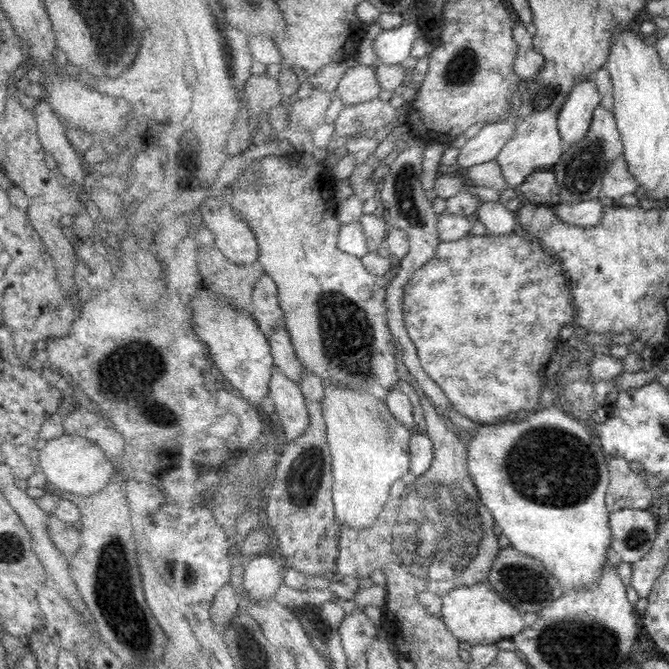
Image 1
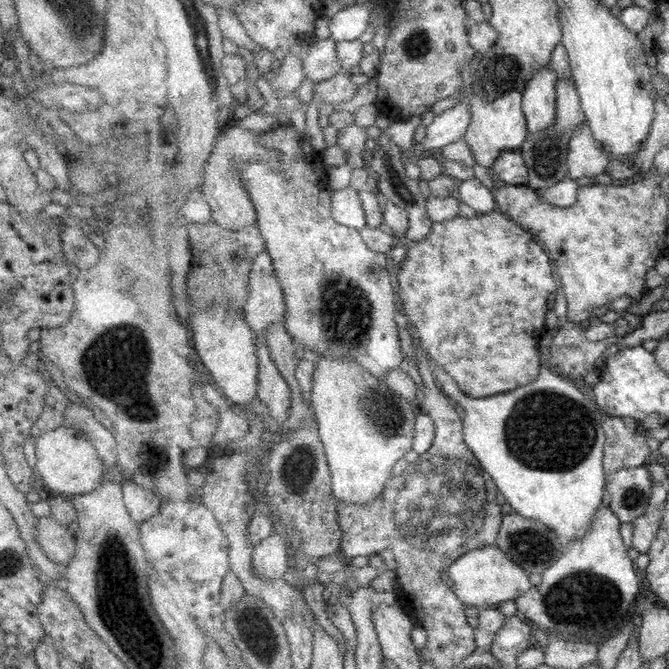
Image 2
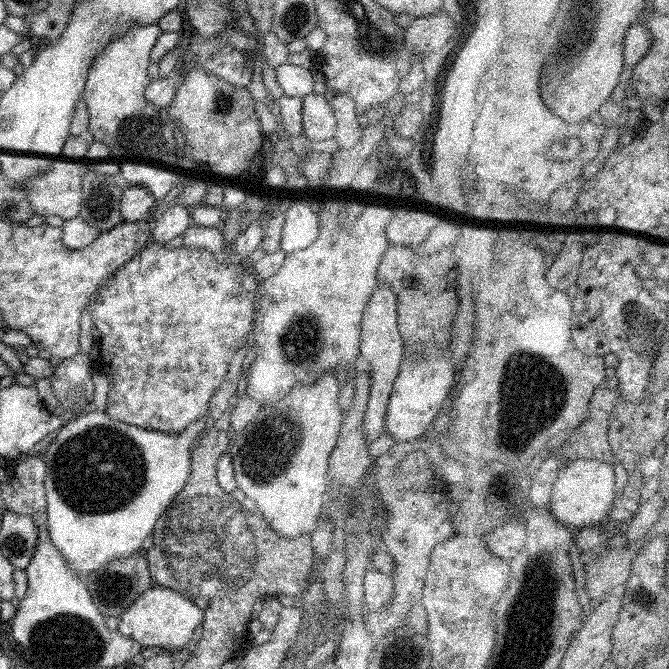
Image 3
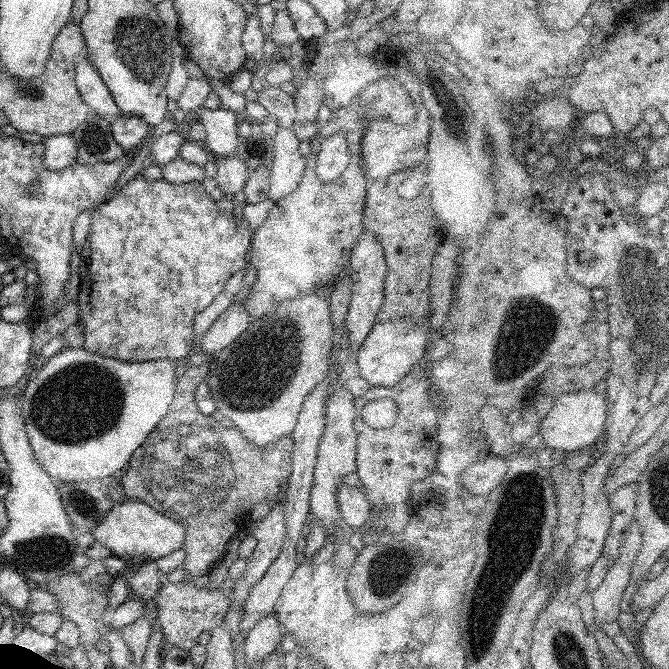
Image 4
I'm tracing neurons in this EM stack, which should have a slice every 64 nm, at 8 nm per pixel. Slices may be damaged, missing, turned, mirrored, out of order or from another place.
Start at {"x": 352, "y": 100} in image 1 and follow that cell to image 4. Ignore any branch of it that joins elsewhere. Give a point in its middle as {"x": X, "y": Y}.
{"x": 308, "y": 28}

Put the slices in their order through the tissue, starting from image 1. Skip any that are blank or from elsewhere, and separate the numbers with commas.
1, 2, 3, 4

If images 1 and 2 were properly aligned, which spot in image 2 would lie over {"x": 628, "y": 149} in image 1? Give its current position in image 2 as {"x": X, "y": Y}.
{"x": 592, "y": 128}

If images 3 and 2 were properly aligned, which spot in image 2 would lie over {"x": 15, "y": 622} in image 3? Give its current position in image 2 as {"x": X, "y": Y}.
{"x": 634, "y": 575}

